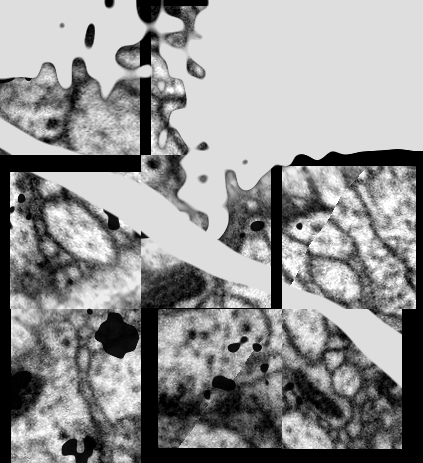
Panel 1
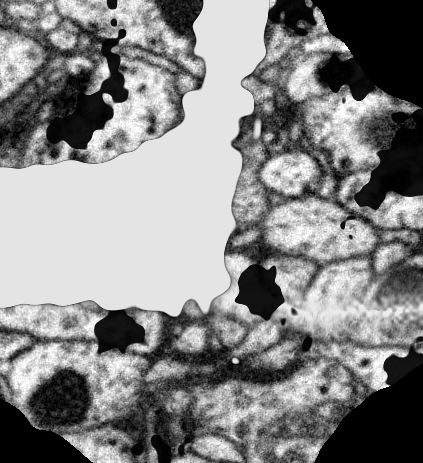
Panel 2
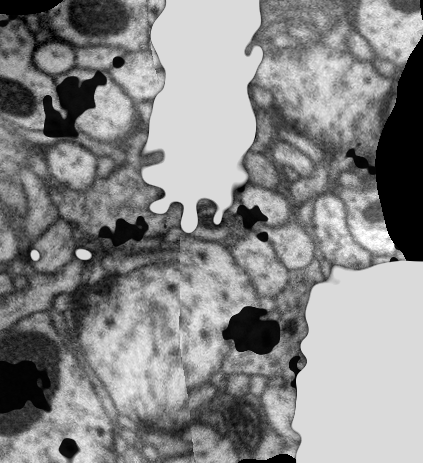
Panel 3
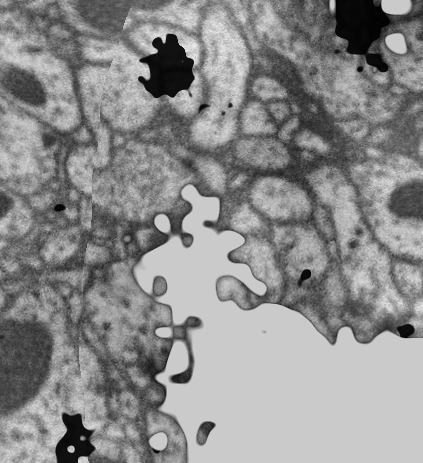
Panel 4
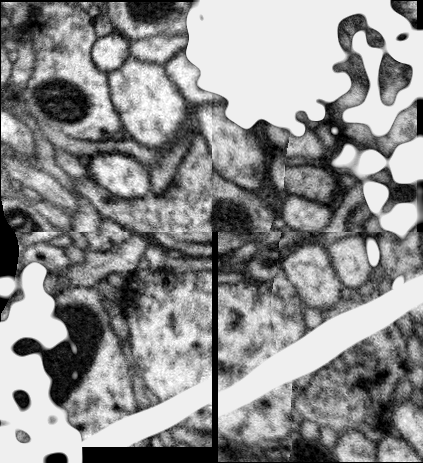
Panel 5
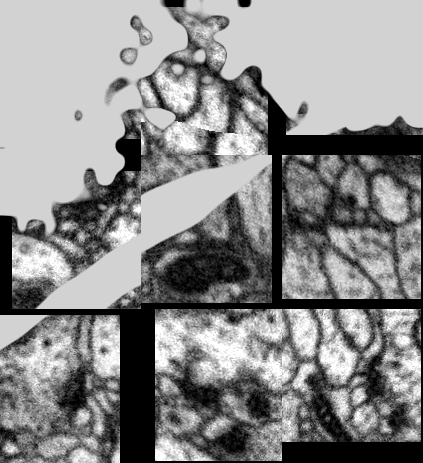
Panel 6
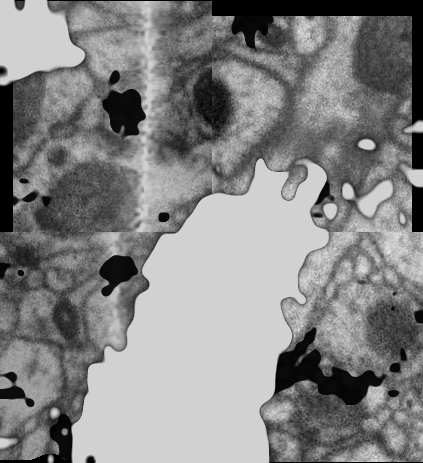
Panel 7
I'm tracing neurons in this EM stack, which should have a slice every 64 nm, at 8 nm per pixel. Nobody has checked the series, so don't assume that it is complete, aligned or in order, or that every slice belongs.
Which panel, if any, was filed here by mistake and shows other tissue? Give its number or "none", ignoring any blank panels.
7

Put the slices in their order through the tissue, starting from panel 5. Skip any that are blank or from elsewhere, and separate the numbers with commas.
5, 3, 4, 2, 1, 6

